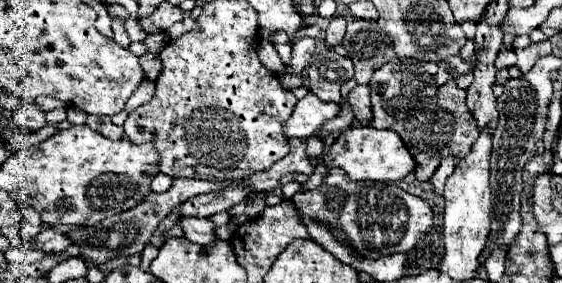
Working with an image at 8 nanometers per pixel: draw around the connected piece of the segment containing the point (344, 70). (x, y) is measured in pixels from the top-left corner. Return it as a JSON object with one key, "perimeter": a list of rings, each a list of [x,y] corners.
{"perimeter":[[[318,51],[308,67],[308,87],[322,101],[340,103],[340,87],[354,77],[354,65],[348,57],[340,57],[336,51]]]}

